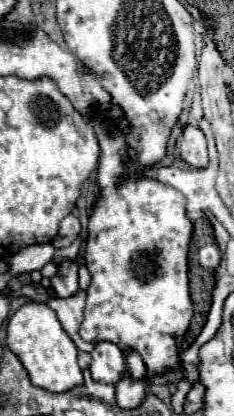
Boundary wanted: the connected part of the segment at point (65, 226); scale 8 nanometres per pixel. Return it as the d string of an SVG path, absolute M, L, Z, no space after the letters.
M68 214L62 224L60 224L60 232L58 232L58 238L52 240L54 248L66 248L70 246L80 234L80 218L74 216L74 214Z

